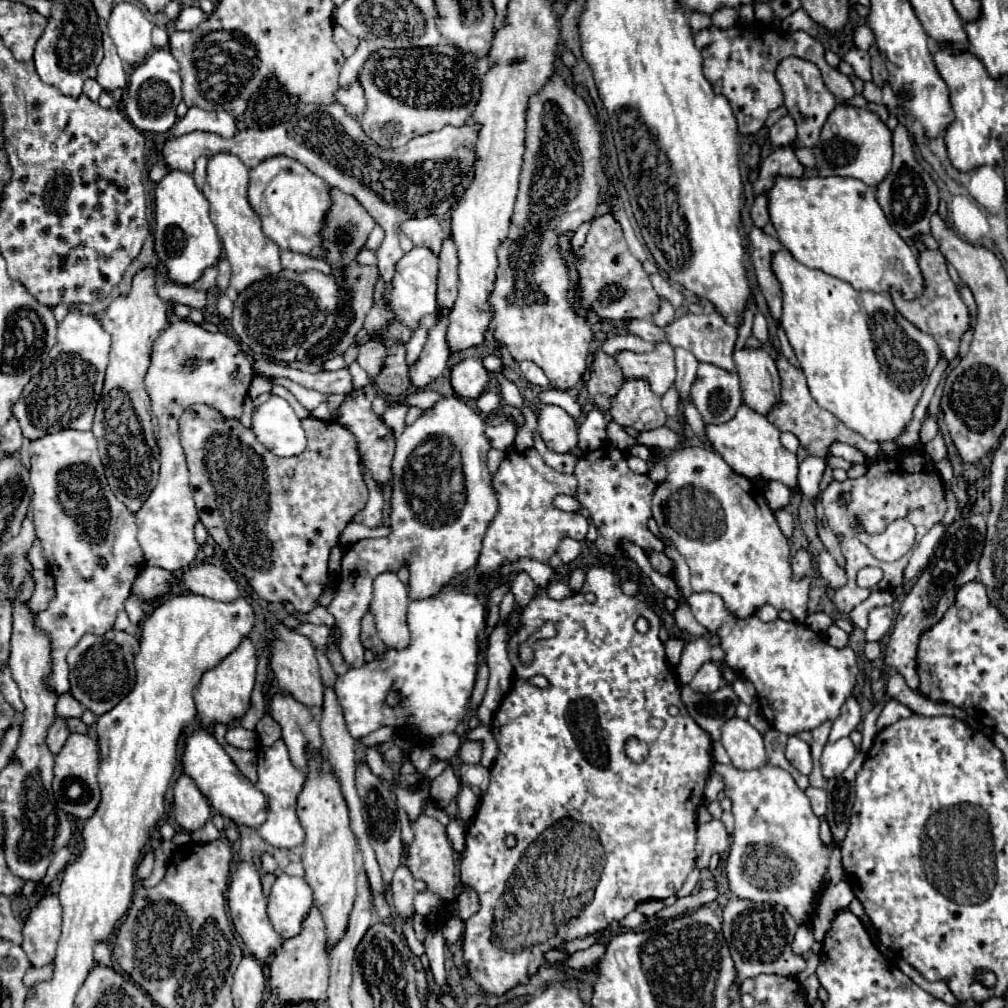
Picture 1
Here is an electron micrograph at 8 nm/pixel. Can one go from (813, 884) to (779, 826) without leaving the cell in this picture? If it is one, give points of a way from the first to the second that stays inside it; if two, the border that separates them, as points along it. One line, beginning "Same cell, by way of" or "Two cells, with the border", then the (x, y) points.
Same cell, by way of (795, 854)

